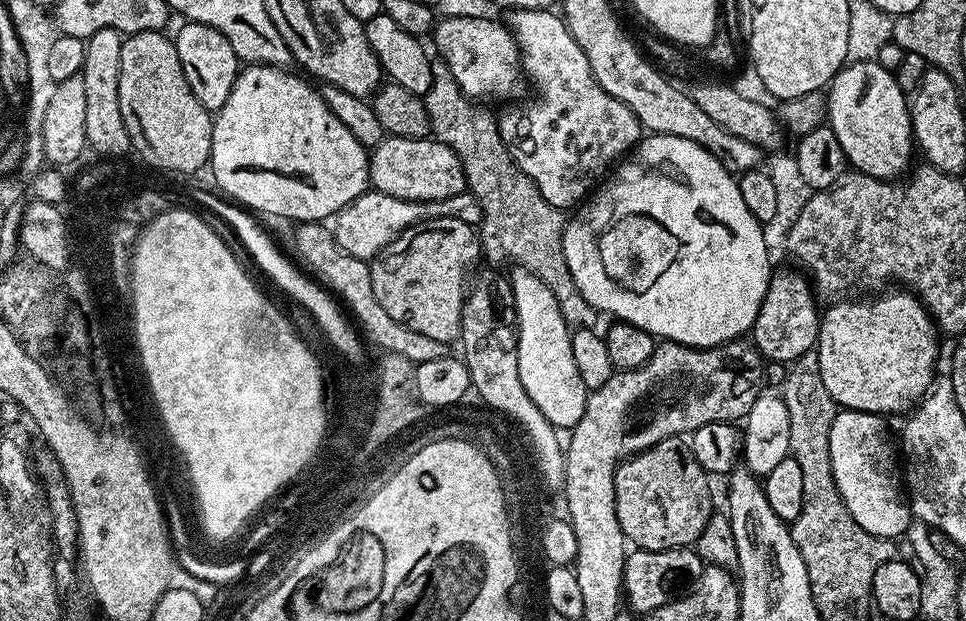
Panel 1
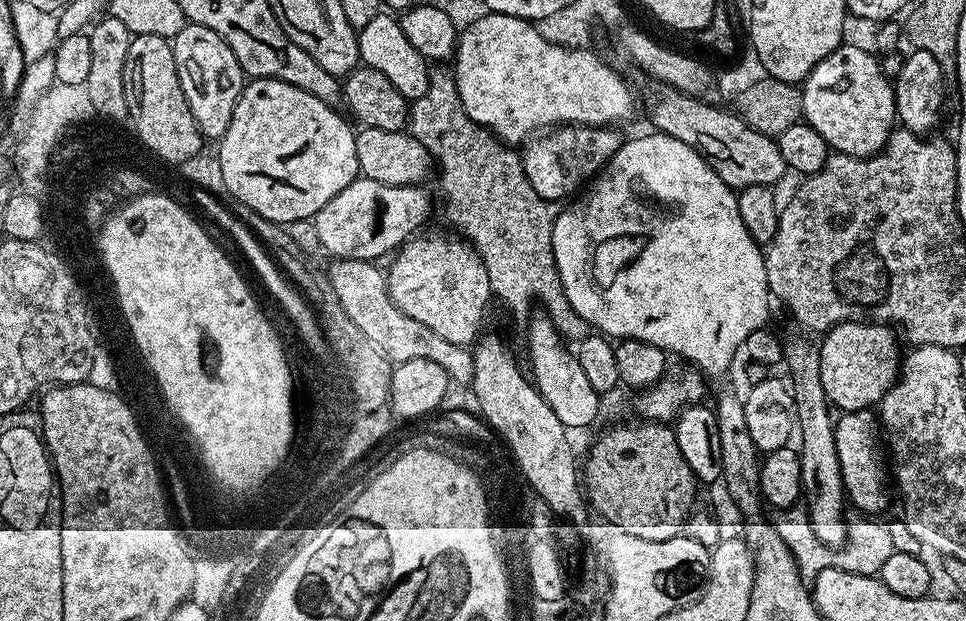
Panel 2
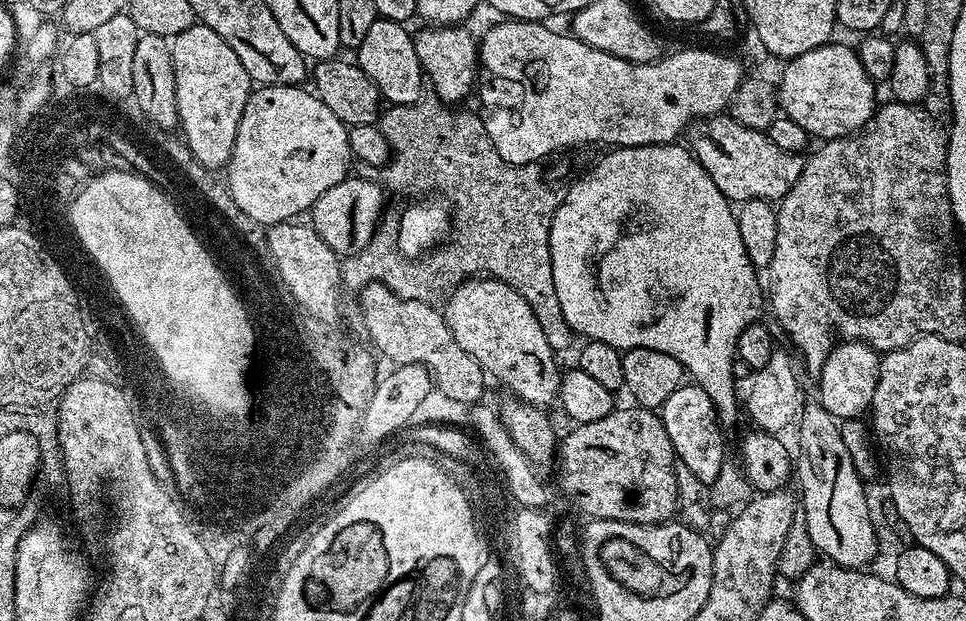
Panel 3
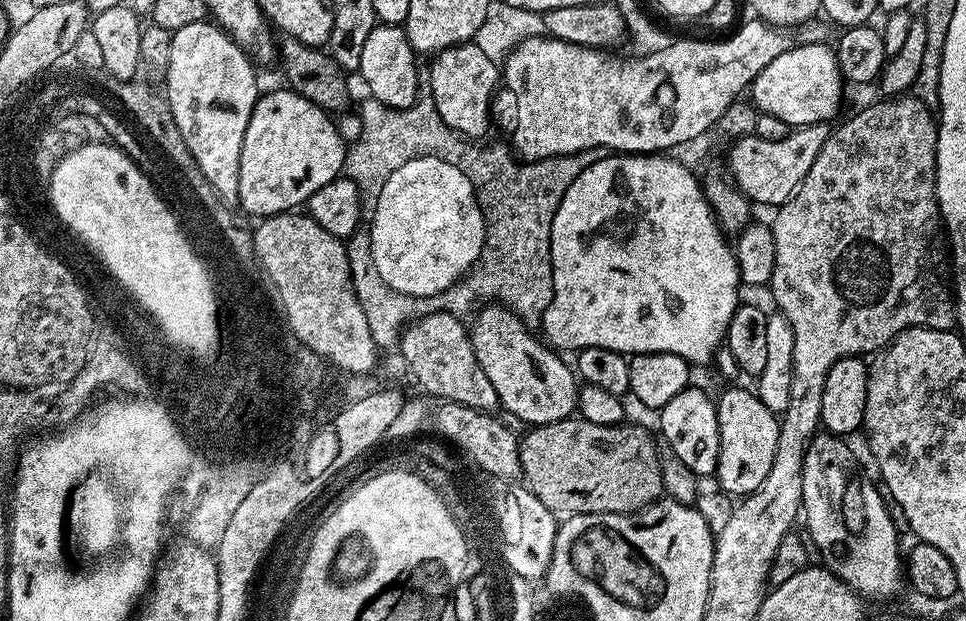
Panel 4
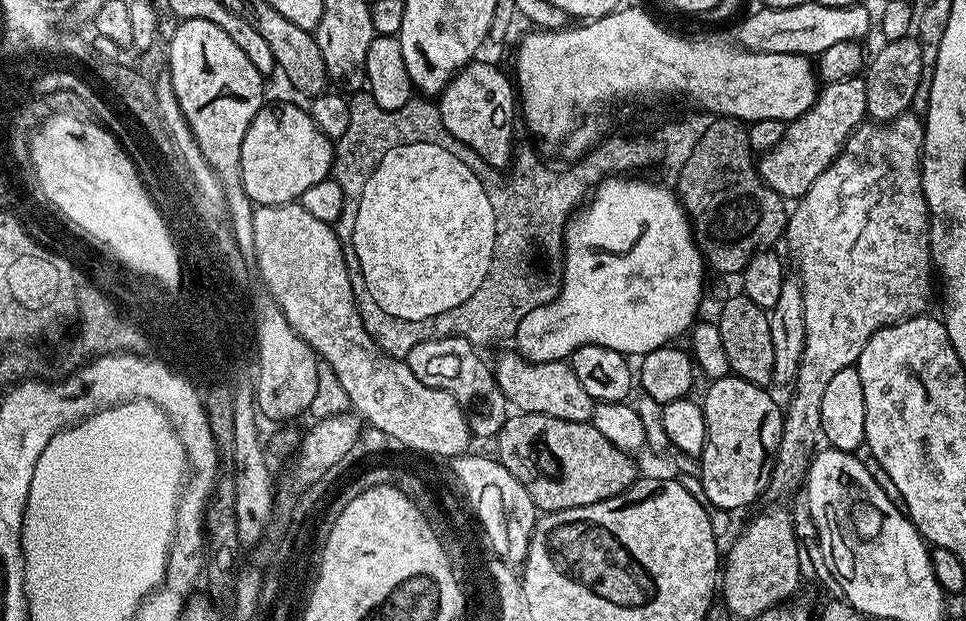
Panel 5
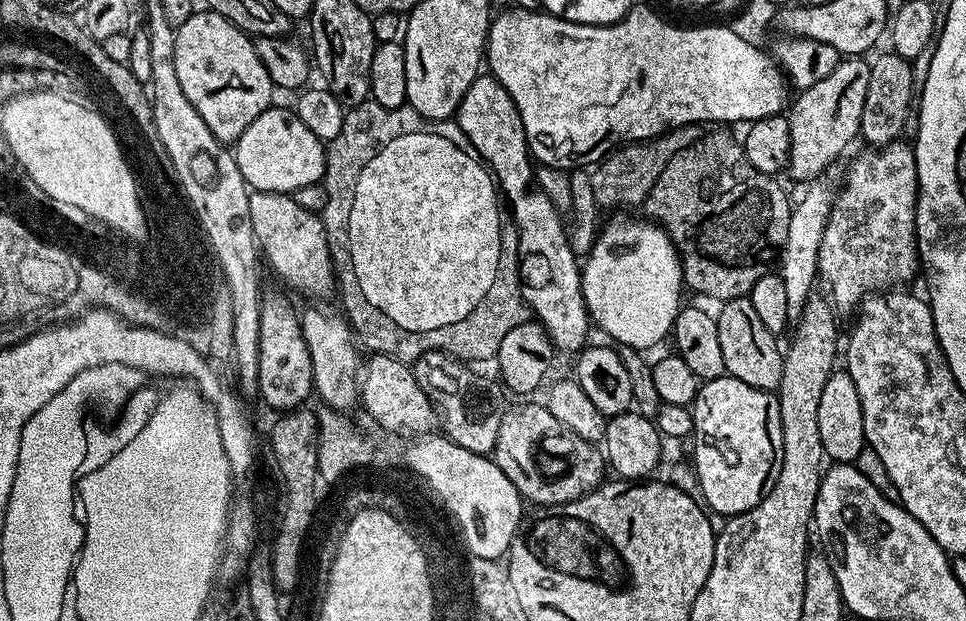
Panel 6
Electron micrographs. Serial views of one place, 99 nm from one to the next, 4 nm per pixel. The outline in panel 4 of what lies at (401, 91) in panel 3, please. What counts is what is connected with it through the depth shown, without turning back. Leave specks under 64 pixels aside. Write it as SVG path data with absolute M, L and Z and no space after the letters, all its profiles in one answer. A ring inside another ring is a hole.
M377 23L362 45L362 62L358 69L358 76L368 87L367 95L388 108L409 108L422 92L422 72L416 69L416 60L418 54L410 46L401 25Z

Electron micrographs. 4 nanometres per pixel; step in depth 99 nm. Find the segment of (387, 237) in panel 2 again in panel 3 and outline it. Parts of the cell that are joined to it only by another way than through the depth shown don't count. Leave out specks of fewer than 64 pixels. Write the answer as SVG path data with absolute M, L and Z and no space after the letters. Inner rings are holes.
M346 178L330 186L330 190L326 190L326 194L322 194L310 209L312 227L316 229L322 242L326 242L326 246L330 246L330 250L334 250L341 258L351 258L371 242L376 227L379 226L381 213L386 207L385 189L375 179L352 179Z

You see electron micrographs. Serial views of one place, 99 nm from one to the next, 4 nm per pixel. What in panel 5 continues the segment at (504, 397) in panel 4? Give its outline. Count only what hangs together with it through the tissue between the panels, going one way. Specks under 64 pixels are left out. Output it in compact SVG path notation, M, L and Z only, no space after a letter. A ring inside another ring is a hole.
M509 350L497 358L496 364L494 363L494 375L500 393L508 399L513 409L520 412L537 412L550 418L562 418L583 424L591 421L594 402L590 394L582 390L582 382L578 382L578 374L574 374L571 363L555 360L530 364L523 356Z

